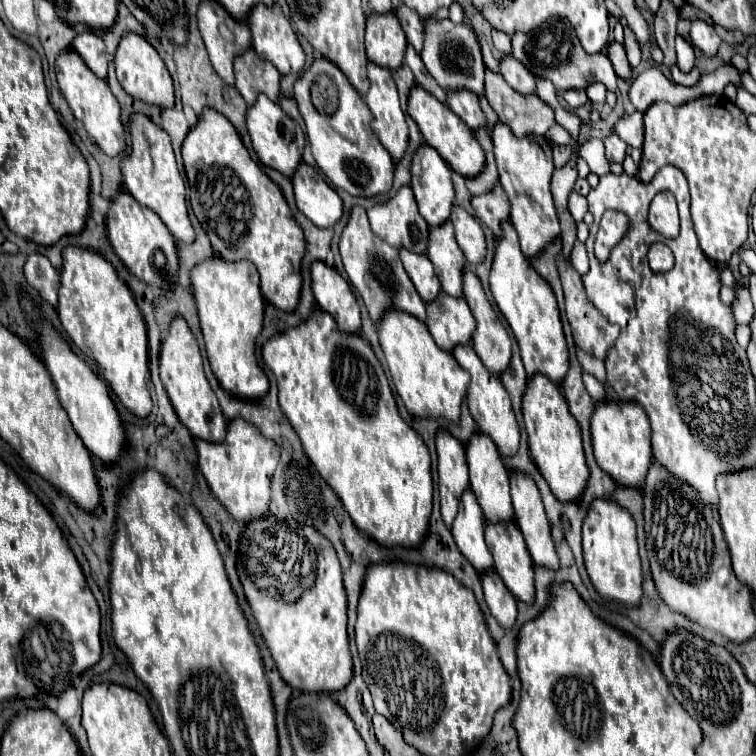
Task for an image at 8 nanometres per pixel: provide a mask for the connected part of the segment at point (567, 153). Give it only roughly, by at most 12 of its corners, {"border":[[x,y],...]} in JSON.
{"border":[[553,146],[555,168],[563,168],[571,160],[571,146]]}

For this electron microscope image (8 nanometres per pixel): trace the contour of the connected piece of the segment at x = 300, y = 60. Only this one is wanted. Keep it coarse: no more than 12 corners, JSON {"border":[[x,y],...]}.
{"border":[[279,6],[245,22],[253,48],[281,74],[301,72],[303,48]]}

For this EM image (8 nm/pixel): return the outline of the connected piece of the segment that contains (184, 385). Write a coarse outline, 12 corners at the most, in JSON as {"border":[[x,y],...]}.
{"border":[[173,316],[159,372],[195,438],[225,440],[197,340]]}

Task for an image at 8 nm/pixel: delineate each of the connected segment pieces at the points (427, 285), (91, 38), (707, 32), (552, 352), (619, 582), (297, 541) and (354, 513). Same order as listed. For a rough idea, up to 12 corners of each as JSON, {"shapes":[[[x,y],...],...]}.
{"shapes":[[[399,248],[403,266],[423,300],[433,300],[441,284],[431,260]],[[93,32],[75,36],[73,50],[107,78],[105,42]],[[691,21],[694,46],[714,56],[721,38],[707,23]],[[509,222],[491,292],[527,376],[559,384],[569,356],[557,298]],[[599,498],[583,522],[587,574],[603,598],[641,600],[635,520]],[[255,518],[237,574],[281,678],[353,676],[331,542]],[[315,308],[261,354],[353,524],[419,546],[431,458],[371,346]]]}

